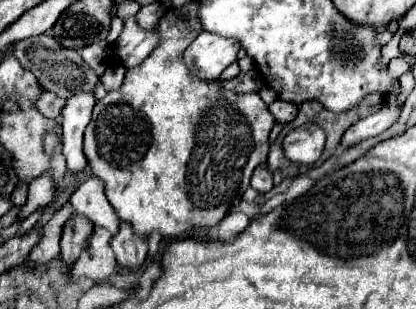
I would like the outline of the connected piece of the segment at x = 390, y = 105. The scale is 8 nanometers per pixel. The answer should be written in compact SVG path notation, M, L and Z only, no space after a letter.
M388 96L388 102L386 102L386 106L382 110L362 118L360 122L352 124L344 132L340 146L342 148L350 148L350 146L354 146L354 144L358 144L362 140L368 140L372 136L382 134L386 128L390 128L398 120L398 116L400 116L400 108L396 104L396 96Z

